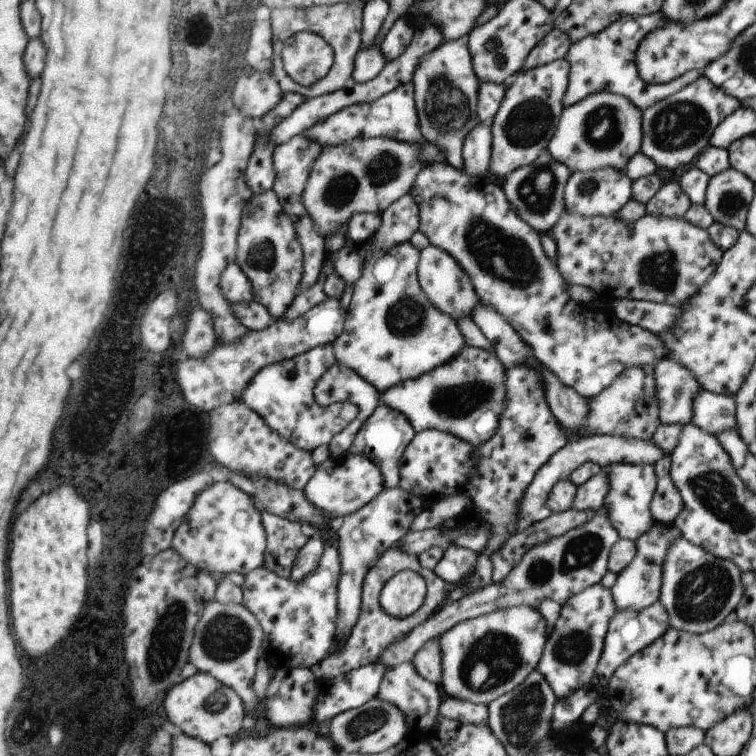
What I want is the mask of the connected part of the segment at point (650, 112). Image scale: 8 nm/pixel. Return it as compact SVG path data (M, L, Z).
M699 76L693 84L663 98L663 102L657 102L643 112L641 154L651 158L659 170L675 170L679 164L689 164L711 142L709 136L715 128L739 106L741 102L735 96L729 96L717 88L709 78Z

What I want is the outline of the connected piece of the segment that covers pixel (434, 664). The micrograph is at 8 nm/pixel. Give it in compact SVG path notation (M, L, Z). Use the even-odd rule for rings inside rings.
M431 638L429 642L425 642L413 656L413 666L415 670L431 684L441 682L441 674L443 674L443 660L441 660L443 652L441 652L441 644L439 638Z

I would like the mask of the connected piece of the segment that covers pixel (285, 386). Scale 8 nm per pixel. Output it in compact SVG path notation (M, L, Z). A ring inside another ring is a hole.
M333 344L317 346L307 354L263 368L259 374L255 374L255 378L243 390L239 400L245 402L253 412L257 412L265 420L265 424L273 432L277 432L283 440L295 444L301 450L313 452L319 444L329 444L331 438L335 438L335 434L345 430L357 418L357 412L359 412L359 408L351 402L333 404L325 408L317 404L313 396L315 384L335 364L337 364L337 358L333 352Z

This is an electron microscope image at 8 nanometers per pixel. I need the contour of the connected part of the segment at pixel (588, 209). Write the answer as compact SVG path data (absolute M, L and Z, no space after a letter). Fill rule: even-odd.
M601 168L593 172L573 172L563 190L565 212L571 212L583 218L617 216L621 208L631 200L631 196L633 196L633 180L625 172L619 172L615 168Z

